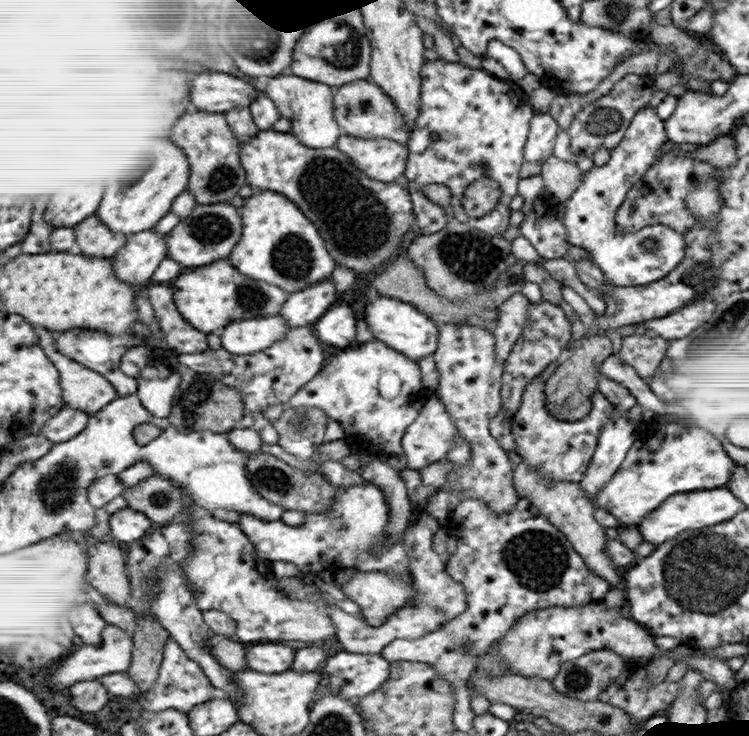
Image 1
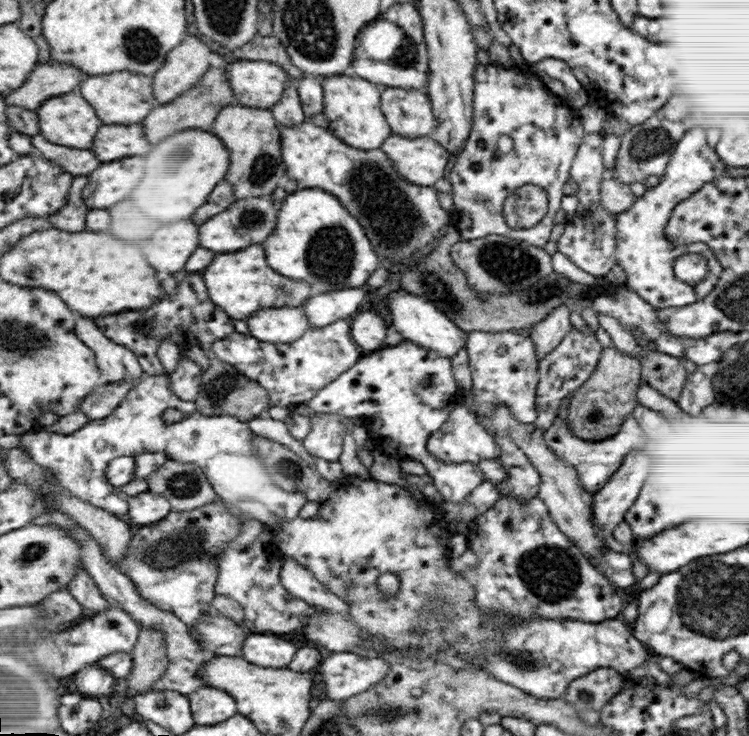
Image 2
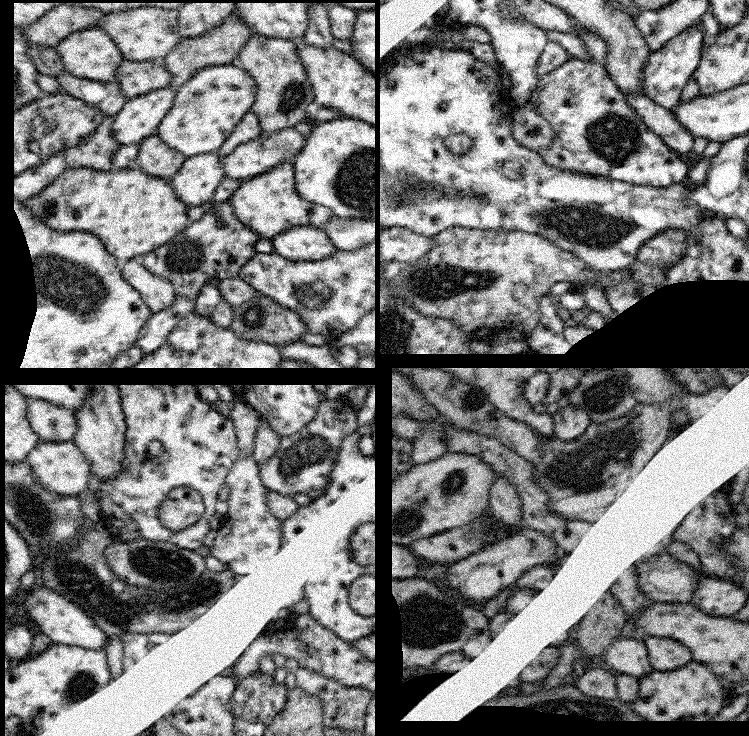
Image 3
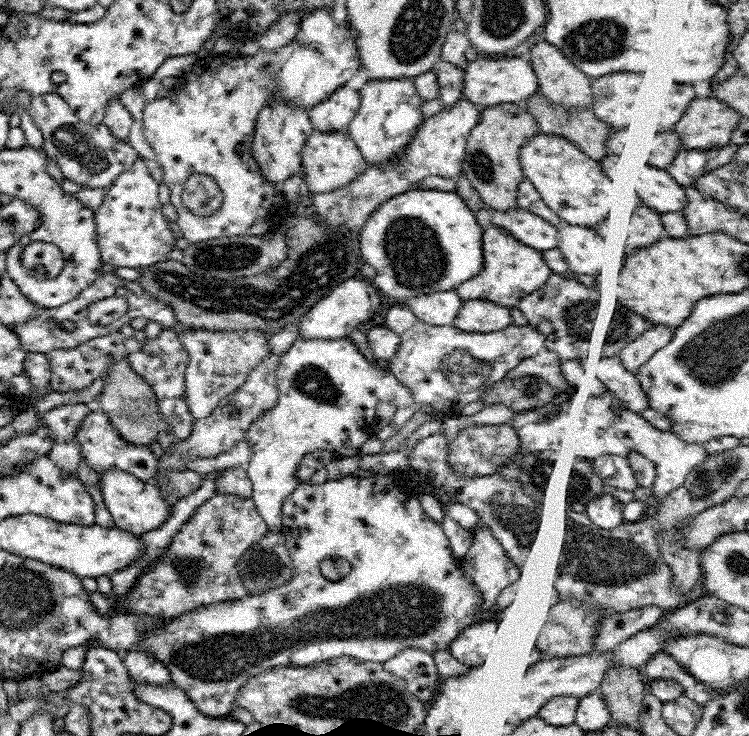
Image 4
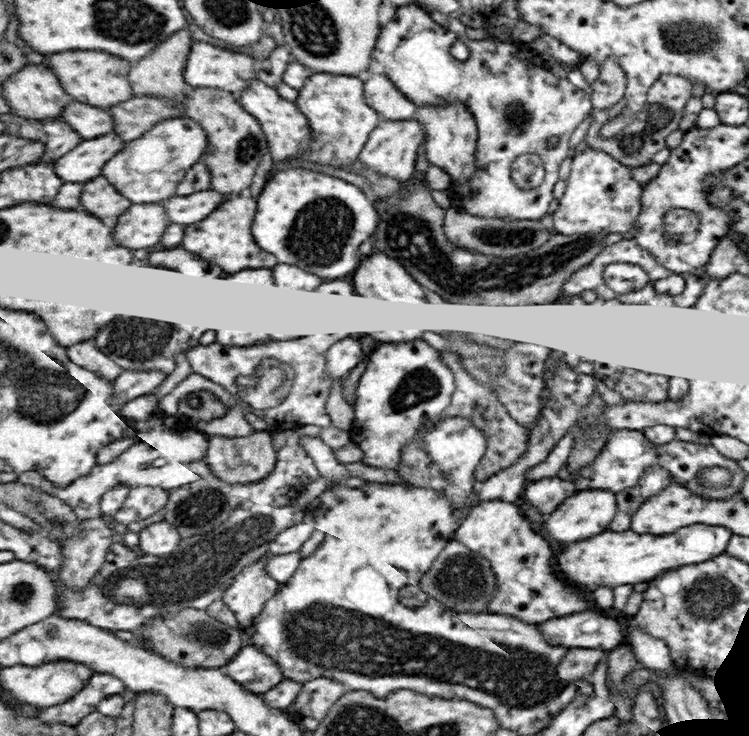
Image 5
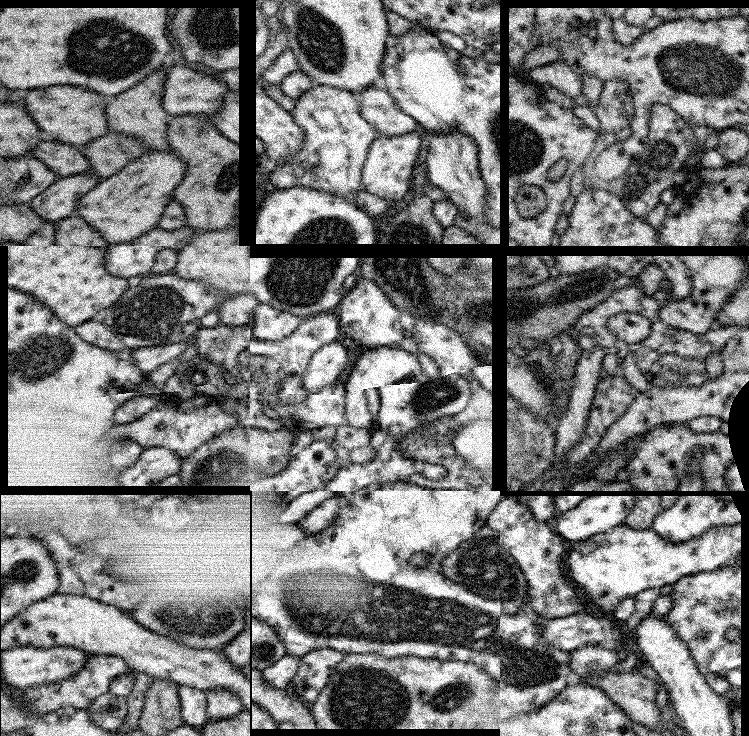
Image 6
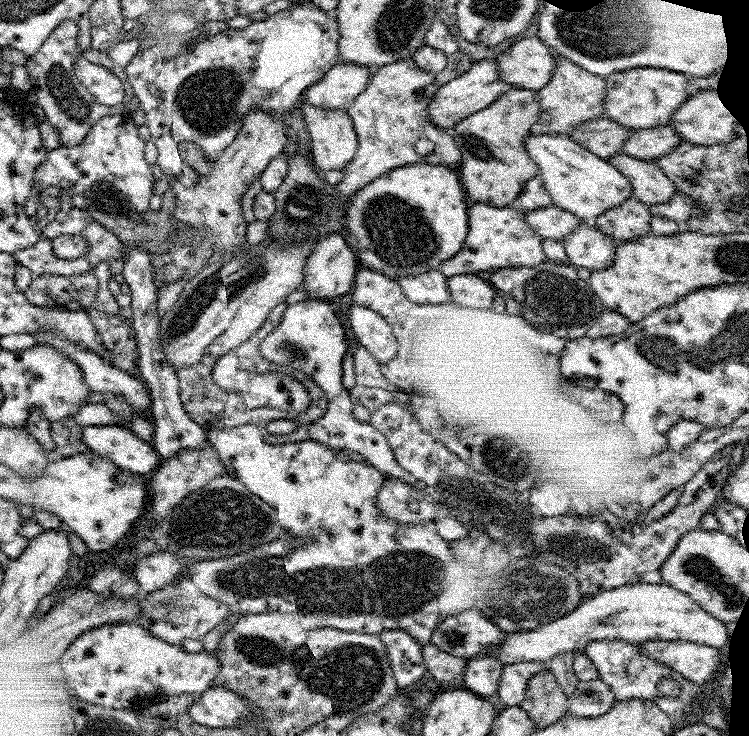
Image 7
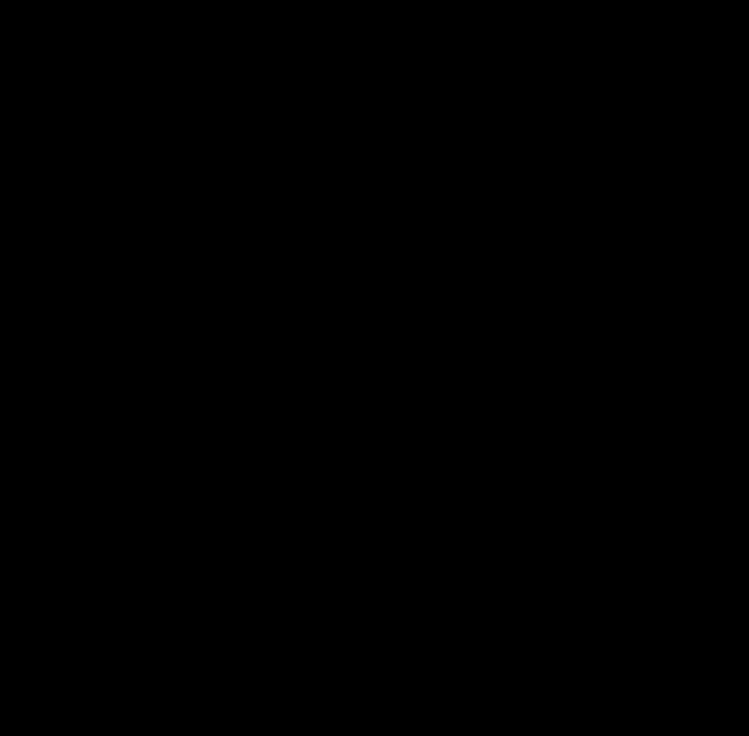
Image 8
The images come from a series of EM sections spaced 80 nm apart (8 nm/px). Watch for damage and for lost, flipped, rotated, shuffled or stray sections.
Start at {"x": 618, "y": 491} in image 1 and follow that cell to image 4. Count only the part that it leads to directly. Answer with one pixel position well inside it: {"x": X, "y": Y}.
{"x": 43, "y": 490}

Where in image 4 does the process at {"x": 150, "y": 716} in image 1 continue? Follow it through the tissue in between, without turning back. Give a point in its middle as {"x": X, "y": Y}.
{"x": 590, "y": 713}

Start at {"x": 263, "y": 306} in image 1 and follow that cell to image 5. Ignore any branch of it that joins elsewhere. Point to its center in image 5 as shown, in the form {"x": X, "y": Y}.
{"x": 225, "y": 240}

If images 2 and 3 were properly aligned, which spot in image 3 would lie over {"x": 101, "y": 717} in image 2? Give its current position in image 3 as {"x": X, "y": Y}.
{"x": 557, "y": 665}

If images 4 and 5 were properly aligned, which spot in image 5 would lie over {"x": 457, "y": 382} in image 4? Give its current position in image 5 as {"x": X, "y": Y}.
{"x": 273, "y": 396}

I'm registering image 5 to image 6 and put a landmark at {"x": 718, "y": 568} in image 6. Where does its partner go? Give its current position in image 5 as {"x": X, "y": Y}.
{"x": 699, "y": 563}

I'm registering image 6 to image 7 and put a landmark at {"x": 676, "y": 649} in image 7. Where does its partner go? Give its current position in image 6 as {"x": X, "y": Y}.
{"x": 34, "y": 658}

